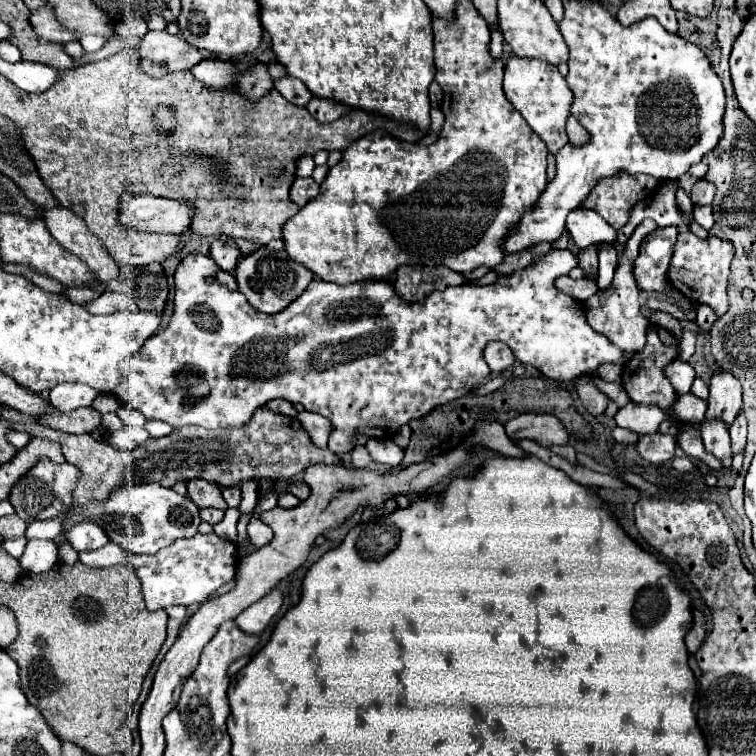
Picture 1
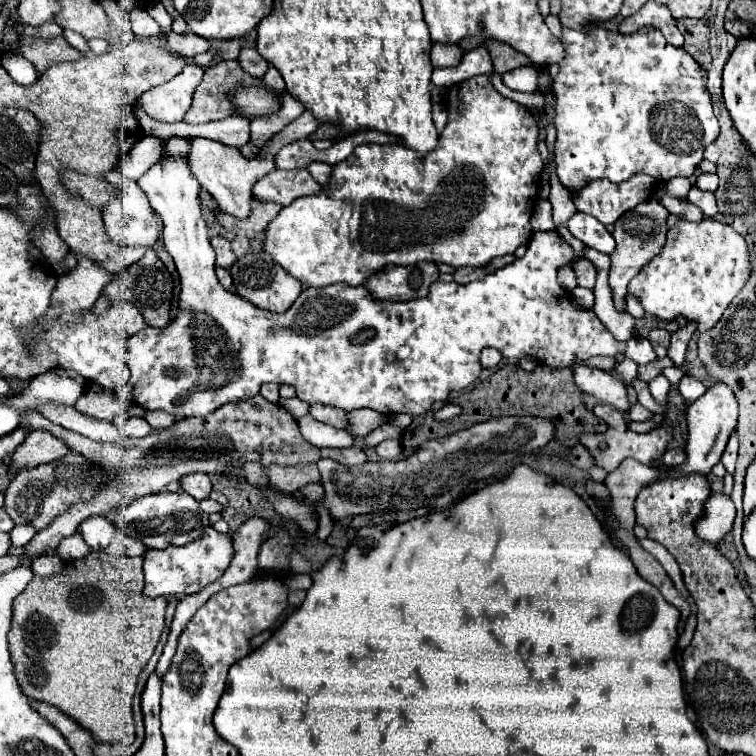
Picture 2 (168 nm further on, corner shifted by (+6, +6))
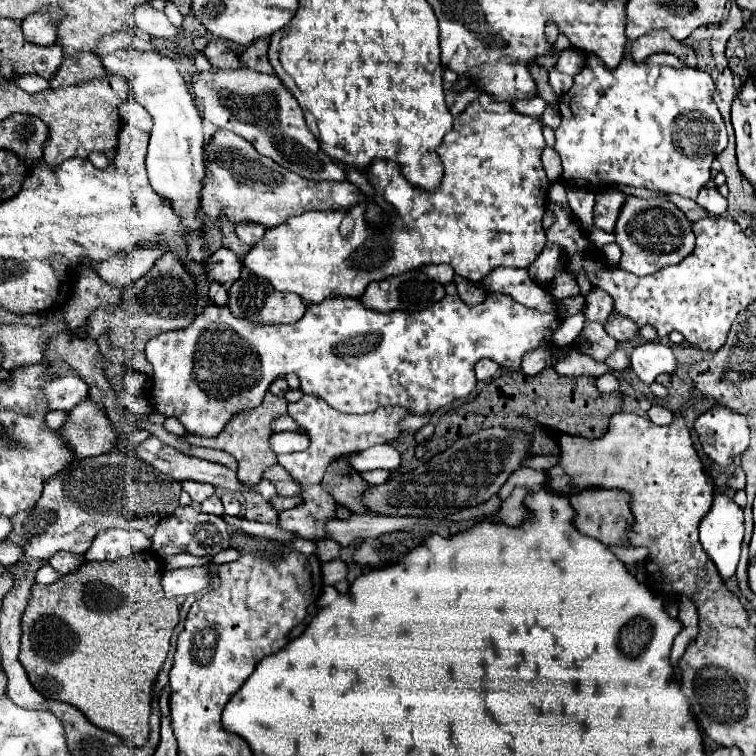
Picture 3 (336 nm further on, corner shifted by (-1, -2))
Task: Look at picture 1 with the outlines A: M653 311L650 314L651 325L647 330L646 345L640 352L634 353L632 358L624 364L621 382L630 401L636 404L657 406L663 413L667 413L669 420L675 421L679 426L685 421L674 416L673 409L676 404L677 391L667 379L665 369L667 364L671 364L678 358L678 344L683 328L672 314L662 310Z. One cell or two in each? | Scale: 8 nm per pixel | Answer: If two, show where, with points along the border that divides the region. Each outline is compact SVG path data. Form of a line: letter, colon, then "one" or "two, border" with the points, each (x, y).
A: two, border (651, 324), (655, 323), (665, 327), (678, 341)

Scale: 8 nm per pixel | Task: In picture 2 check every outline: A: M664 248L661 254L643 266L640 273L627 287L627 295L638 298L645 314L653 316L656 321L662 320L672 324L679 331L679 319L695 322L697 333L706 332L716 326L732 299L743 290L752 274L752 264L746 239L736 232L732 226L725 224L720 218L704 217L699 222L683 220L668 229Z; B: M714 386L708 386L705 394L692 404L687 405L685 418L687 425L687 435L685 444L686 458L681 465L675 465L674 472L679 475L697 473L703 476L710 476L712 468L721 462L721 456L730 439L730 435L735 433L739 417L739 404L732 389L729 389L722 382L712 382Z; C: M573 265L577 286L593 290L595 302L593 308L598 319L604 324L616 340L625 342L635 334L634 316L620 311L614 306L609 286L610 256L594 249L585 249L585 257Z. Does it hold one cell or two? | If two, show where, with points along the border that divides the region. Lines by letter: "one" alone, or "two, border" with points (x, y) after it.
A: one
B: one
C: two, border (585, 257), (591, 261), (597, 271), (593, 291)

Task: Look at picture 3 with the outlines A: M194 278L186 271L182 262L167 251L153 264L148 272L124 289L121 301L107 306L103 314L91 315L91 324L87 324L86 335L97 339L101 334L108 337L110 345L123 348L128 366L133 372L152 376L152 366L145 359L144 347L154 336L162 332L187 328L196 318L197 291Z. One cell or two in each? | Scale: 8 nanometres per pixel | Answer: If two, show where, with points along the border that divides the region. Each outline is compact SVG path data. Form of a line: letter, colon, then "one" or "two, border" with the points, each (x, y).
A: one

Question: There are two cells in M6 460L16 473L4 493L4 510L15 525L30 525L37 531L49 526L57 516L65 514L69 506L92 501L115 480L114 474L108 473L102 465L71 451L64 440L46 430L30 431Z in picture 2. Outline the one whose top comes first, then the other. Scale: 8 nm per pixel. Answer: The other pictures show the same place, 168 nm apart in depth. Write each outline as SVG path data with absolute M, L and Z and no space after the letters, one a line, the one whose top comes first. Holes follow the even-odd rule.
M32 430L6 460L11 469L19 471L25 467L34 468L40 464L53 462L69 452L71 448L61 438L54 437L46 430Z
M71 451L53 462L16 471L4 493L4 510L15 525L30 525L34 530L40 531L49 526L57 516L65 514L69 506L92 501L114 480L114 474L108 473L102 465L88 461L82 454Z

